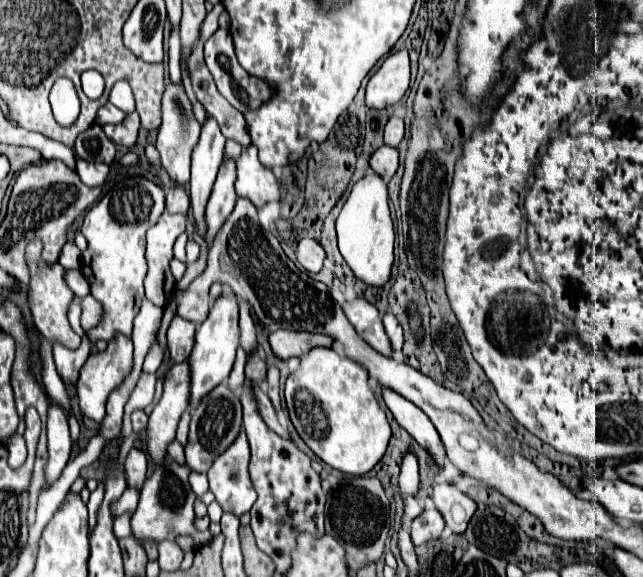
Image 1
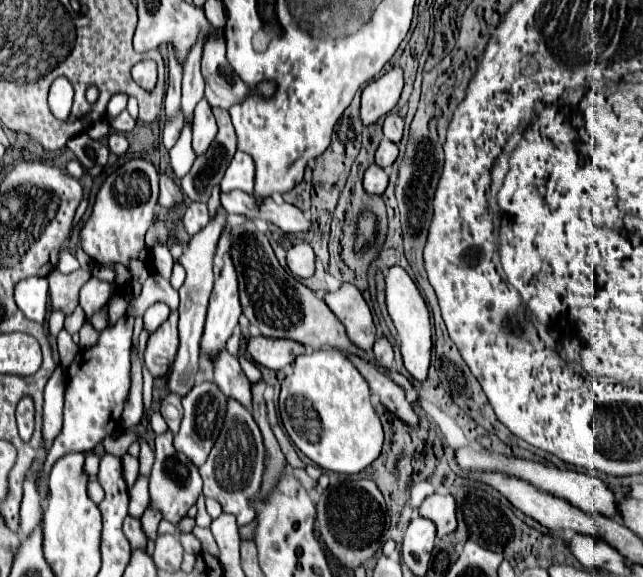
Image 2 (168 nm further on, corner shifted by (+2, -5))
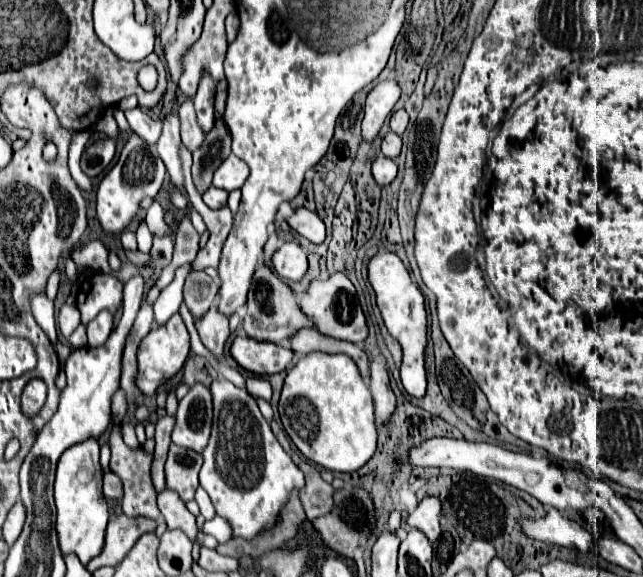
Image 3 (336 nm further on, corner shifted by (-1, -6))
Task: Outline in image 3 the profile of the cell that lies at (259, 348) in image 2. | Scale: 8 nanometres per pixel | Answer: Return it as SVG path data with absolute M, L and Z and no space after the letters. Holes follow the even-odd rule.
M235 337L229 353L239 367L255 375L281 373L293 359L293 351L289 347L255 341L251 337Z

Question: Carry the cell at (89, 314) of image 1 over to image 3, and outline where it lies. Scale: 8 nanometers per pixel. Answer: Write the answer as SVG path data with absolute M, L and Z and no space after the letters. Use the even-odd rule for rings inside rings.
M61 305L61 309L59 309L59 317L57 317L57 325L59 325L59 331L63 333L63 337L69 337L75 329L77 329L77 325L79 325L81 321L79 321L79 311L77 311L77 307L73 307L73 305Z

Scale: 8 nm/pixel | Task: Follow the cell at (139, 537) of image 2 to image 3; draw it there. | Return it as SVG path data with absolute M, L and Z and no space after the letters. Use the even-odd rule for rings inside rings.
M117 427L111 429L109 445L111 445L111 471L121 477L123 489L125 489L125 495L123 495L123 501L121 501L123 513L127 513L129 517L143 515L143 517L149 517L149 519L157 521L161 517L161 513L159 513L157 503L155 503L157 491L153 487L153 481L151 481L151 459L153 459L153 455L147 453L147 451L143 451L143 447L137 447L137 449L127 447L123 443L121 433L119 433Z

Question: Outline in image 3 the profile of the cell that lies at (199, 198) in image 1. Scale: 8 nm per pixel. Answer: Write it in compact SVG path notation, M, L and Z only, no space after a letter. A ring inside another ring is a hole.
M203 71L201 79L199 79L199 89L197 89L197 95L193 97L193 101L195 101L199 125L201 125L201 129L205 133L209 133L213 129L213 99L215 99L215 87L217 87L217 81L213 81L207 71Z

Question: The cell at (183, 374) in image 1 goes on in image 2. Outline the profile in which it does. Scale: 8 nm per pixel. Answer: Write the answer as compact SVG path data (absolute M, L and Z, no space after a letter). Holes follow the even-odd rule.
M218 210L216 216L208 222L206 228L202 228L198 234L192 236L188 250L180 256L182 266L186 268L186 280L180 288L180 348L178 348L178 356L168 372L168 382L166 382L166 390L170 394L178 394L180 398L184 398L186 392L192 390L194 386L194 378L198 372L198 360L200 360L200 336L202 336L202 328L204 328L204 318L206 318L206 308L208 308L208 298L212 294L212 284L214 284L214 274L212 274L212 266L214 266L214 256L216 256L216 246L218 246L218 238L226 226L226 212Z

